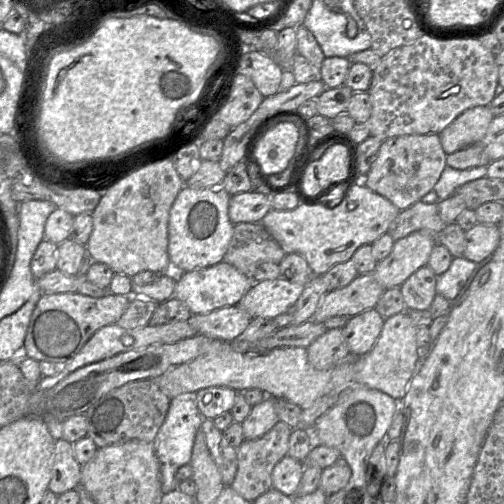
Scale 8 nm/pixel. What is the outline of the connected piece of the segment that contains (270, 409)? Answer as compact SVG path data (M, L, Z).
M265 399L252 406L248 417L241 423L244 439L253 440L262 437L279 421L274 407L274 399Z

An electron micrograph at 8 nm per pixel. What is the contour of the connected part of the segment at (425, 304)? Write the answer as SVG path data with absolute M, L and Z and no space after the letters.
M426 265L414 272L401 286L406 310L429 310L436 292L437 276Z

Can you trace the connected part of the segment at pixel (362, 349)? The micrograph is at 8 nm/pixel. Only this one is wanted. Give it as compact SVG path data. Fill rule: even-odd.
M375 308L349 318L342 329L351 356L362 356L374 347L384 321Z

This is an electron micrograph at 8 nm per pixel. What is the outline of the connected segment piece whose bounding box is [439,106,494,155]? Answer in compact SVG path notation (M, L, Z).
M488 106L467 109L440 134L440 143L447 155L480 143L494 116Z

